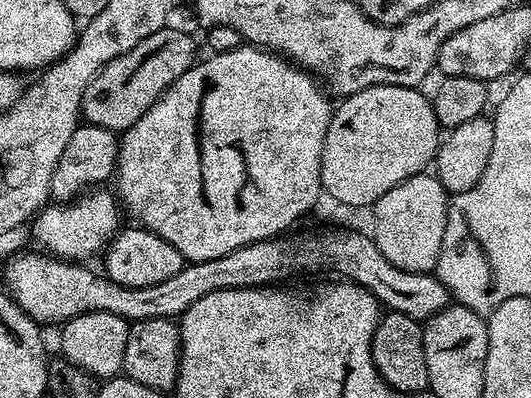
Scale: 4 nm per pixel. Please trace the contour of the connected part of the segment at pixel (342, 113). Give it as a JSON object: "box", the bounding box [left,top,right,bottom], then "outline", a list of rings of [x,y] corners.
{"box":[321,86,443,207],"outline":[[[372,86],[366,90],[360,90],[354,94],[340,99],[341,107],[338,105],[333,111],[333,119],[329,121],[327,128],[327,140],[323,140],[323,156],[321,157],[321,189],[326,195],[330,194],[341,206],[365,206],[372,207],[373,203],[378,202],[391,188],[403,184],[416,174],[424,174],[434,165],[437,157],[437,147],[443,141],[443,127],[437,123],[437,117],[433,111],[432,101],[428,97],[421,95],[420,89],[411,86]]]}

